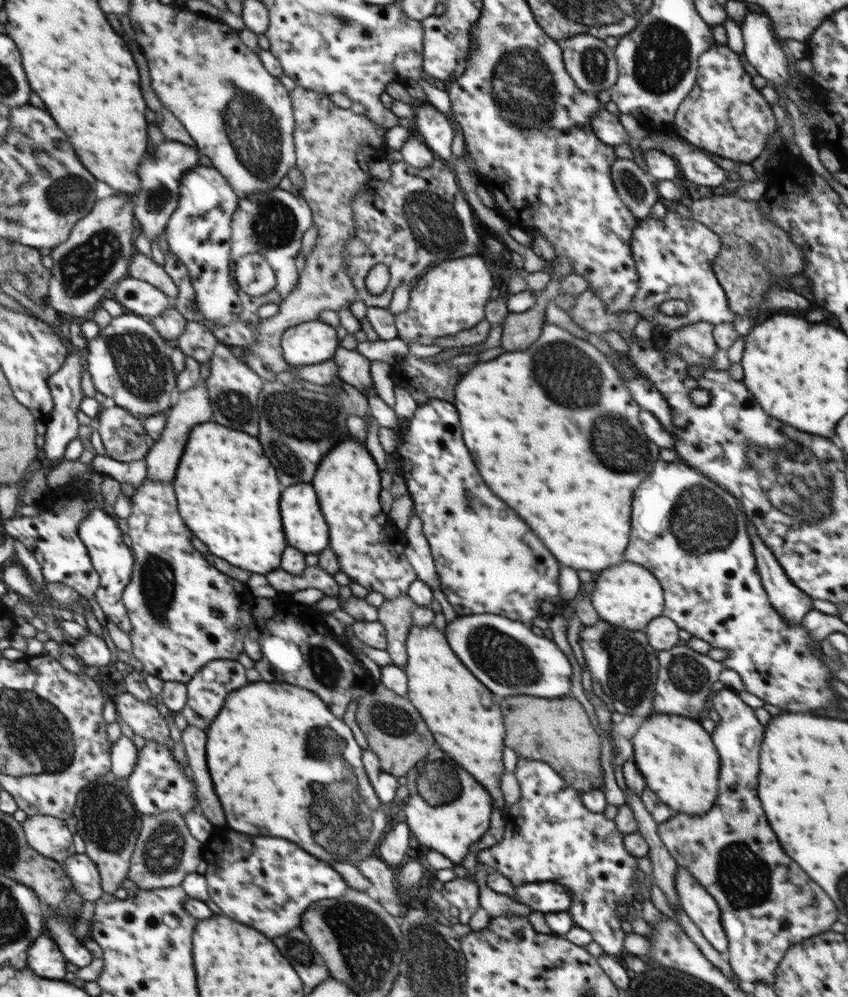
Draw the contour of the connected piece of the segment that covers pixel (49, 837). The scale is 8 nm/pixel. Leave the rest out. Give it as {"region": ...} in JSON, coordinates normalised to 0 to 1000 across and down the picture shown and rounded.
{"region":[[[42,817],[33,818],[26,826],[33,846],[47,857],[74,865],[87,858],[85,834],[72,821]]]}

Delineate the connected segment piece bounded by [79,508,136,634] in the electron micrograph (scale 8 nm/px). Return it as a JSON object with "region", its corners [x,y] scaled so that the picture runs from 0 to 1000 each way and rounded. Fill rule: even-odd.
{"region":[[[114,510],[105,515],[93,528],[93,536],[104,551],[107,565],[117,576],[117,589],[110,603],[112,609],[121,620],[134,624],[144,634],[153,636],[157,632],[146,605],[146,594],[158,575],[160,564],[157,554],[144,544],[144,534],[139,532],[137,522],[130,515],[120,514],[120,511]]]}

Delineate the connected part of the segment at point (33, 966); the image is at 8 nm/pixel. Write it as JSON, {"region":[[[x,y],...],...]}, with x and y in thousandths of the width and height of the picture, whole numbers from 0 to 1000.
{"region":[[[50,938],[45,945],[40,945],[40,953],[35,953],[35,972],[47,981],[59,983],[75,983],[78,967],[73,955],[68,953],[59,939]]]}

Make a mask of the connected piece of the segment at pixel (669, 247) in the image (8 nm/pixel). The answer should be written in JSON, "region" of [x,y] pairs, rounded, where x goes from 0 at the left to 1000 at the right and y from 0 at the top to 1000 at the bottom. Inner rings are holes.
{"region":[[[788,212],[783,219],[764,218],[755,222],[745,235],[744,252],[755,283],[744,311],[752,313],[757,320],[769,322],[772,327],[781,327],[788,335],[808,325],[827,321],[840,326],[864,324],[866,312],[860,308],[856,294],[840,271],[840,263],[851,250],[847,235],[816,219],[804,219],[796,212]],[[785,301],[805,301],[811,313],[802,317],[778,314],[778,306]]]}

